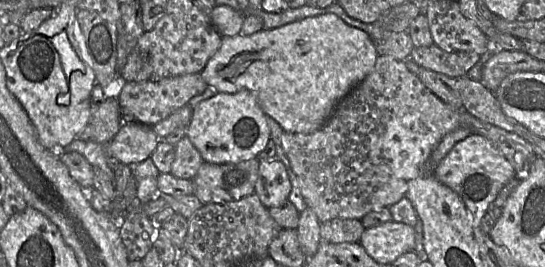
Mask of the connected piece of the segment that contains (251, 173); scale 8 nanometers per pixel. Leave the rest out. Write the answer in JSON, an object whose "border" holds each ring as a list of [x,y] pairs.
{"border":[[[258,158],[226,164],[204,162],[192,180],[193,195],[203,205],[238,201],[253,195],[259,164]]]}

